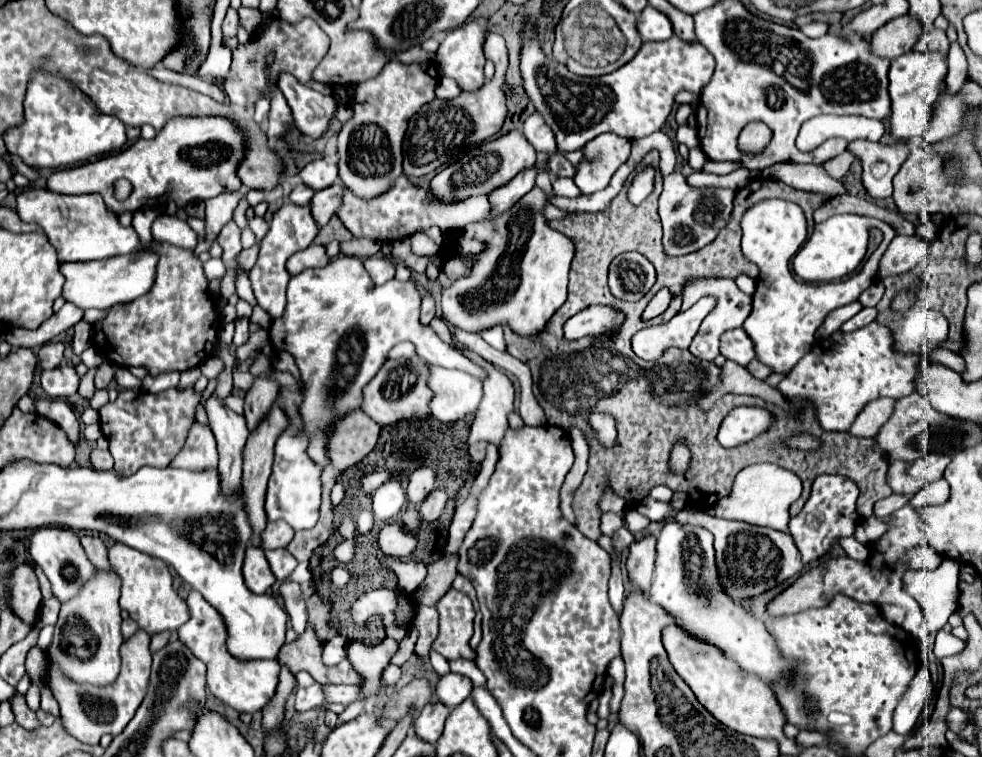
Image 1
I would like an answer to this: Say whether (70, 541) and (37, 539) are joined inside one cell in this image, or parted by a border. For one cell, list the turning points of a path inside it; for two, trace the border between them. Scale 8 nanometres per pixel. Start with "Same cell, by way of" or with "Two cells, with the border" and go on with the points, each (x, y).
Same cell, by way of (51, 543)

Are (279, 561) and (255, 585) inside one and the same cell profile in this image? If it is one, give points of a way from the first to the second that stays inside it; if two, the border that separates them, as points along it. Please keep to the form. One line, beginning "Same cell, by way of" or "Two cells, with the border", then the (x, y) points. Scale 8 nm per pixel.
Two cells, with the border (265, 551), (266, 560), (268, 560), (268, 564), (270, 565), (270, 568), (272, 569), (272, 572), (274, 573), (274, 576), (277, 580)

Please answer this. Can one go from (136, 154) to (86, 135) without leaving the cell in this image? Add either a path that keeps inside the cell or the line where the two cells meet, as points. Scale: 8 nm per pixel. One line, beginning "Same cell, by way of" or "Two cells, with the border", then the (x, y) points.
Two cells, with the border (54, 170), (58, 171), (59, 169), (74, 167), (79, 165), (79, 163), (85, 163), (85, 161), (93, 160), (100, 156), (118, 153), (128, 145)

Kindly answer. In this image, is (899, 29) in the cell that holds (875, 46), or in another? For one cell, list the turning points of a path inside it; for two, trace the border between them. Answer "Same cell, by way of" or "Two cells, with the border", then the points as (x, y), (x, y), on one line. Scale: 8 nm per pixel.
Same cell, by way of (888, 40)

